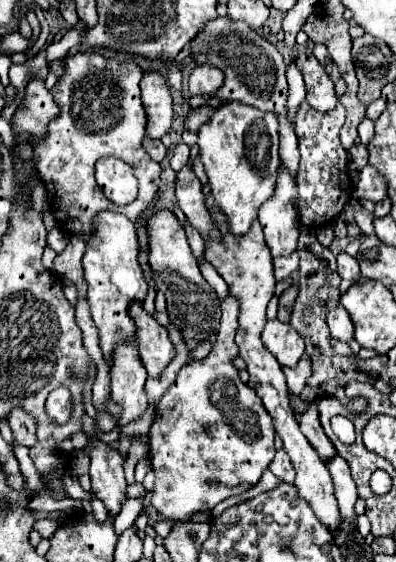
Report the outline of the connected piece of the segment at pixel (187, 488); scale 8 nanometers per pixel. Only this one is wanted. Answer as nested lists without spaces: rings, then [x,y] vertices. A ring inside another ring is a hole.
[[[228,296],[222,302],[222,320],[216,332],[216,344],[208,358],[200,362],[186,362],[176,382],[156,402],[156,420],[148,432],[150,464],[156,474],[156,486],[152,492],[152,506],[170,520],[188,520],[194,512],[212,510],[216,504],[230,496],[238,496],[256,486],[262,472],[274,458],[274,426],[262,400],[256,392],[240,380],[238,368],[232,360],[238,356],[234,334],[238,330],[238,300]]]

